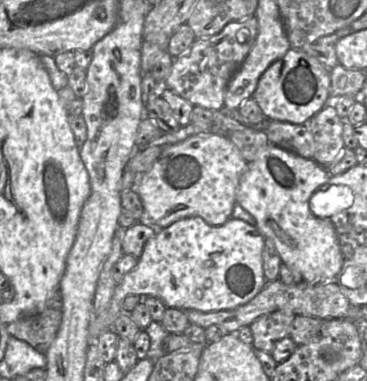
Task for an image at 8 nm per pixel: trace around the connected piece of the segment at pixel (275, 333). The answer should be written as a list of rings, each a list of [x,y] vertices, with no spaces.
[[[279,310],[256,319],[250,325],[252,346],[271,355],[276,342],[289,337],[295,316],[294,313]]]

